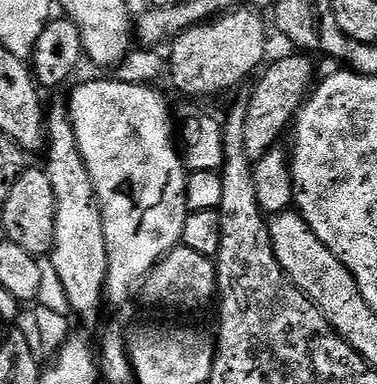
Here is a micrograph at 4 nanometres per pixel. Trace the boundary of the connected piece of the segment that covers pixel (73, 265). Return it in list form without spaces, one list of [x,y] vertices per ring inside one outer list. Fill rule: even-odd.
[[[64,103],[50,107],[47,112],[48,152],[49,164],[46,163],[44,169],[51,178],[51,190],[55,190],[55,242],[47,258],[55,266],[55,274],[59,274],[59,282],[63,282],[69,312],[93,324],[101,316],[101,307],[107,304],[107,238],[103,238],[101,204],[97,201],[93,179],[83,162],[73,121]]]

